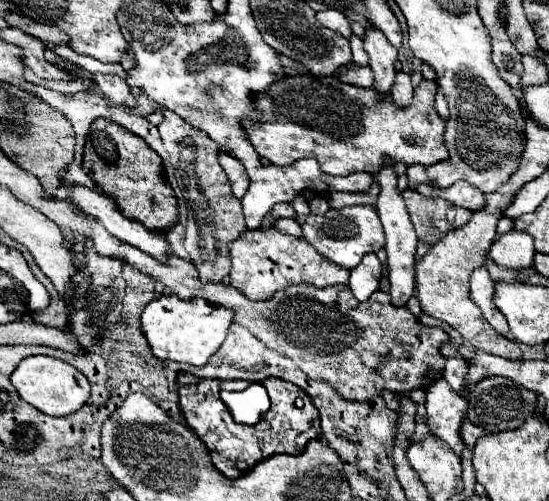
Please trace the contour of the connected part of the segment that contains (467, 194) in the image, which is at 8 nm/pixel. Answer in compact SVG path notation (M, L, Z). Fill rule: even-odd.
M456 182L454 186L450 186L448 190L434 189L427 184L418 184L417 190L420 194L432 198L446 198L450 200L454 206L462 206L468 210L478 210L484 206L484 196L480 190L476 190L472 184L468 182Z

